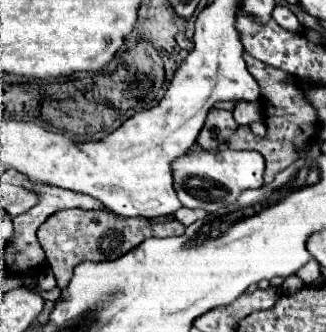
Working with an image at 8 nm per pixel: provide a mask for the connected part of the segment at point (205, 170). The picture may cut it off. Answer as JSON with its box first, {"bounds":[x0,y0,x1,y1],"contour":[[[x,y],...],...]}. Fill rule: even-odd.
{"bounds":[173,150,265,214],"contour":[[[199,150],[173,160],[173,188],[185,208],[203,208],[213,214],[237,200],[249,188],[263,186],[265,160],[257,152],[237,150]]]}

